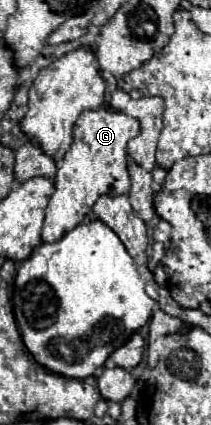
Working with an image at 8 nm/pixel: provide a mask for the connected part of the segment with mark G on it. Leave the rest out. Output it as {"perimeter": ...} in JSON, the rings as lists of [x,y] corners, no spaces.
{"perimeter":[[[108,108],[88,110],[76,118],[72,130],[72,148],[58,164],[58,172],[54,176],[54,196],[46,206],[44,226],[40,232],[44,242],[58,242],[66,232],[78,226],[100,196],[130,192],[130,178],[126,172],[126,144],[138,134],[138,128],[138,120],[126,114],[114,114]]]}

